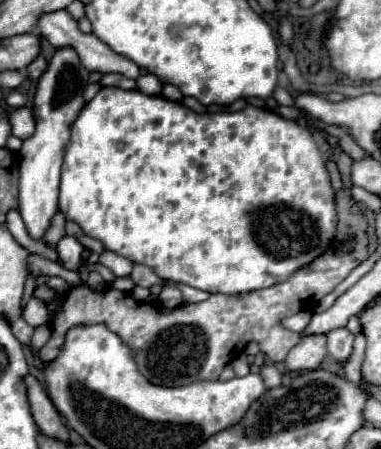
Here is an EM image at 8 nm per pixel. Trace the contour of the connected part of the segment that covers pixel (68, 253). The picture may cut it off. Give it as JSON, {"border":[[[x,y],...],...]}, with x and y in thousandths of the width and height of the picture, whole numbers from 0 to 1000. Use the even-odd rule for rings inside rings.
{"border":[[[165,526],[155,543],[144,548],[155,566],[155,584],[176,601],[207,601],[207,592],[223,584],[218,579],[218,557],[228,557],[197,526]]]}

